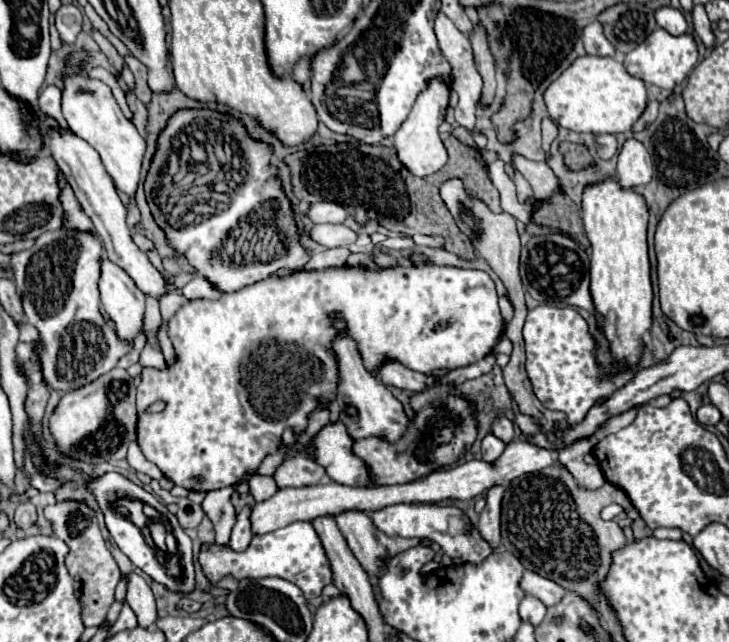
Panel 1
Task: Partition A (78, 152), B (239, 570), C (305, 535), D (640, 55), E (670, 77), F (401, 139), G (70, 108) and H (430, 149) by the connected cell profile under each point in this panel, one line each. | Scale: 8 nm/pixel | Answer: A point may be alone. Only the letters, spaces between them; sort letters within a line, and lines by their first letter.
A
B C
D E
F H
G

